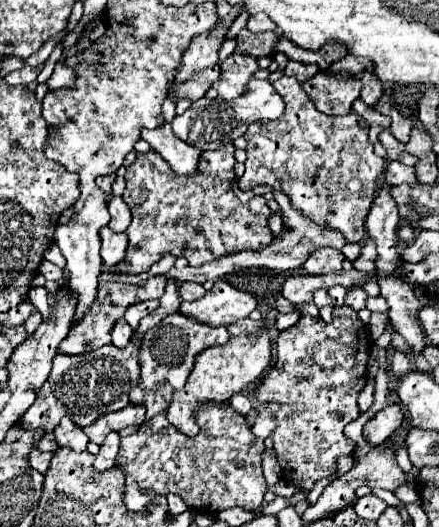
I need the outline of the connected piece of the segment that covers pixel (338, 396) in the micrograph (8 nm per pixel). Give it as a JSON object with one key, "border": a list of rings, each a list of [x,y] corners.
{"border":[[[348,305],[334,307],[334,319],[332,319],[332,323],[324,323],[320,317],[302,315],[296,325],[288,327],[286,331],[282,331],[282,333],[278,335],[278,341],[276,341],[276,345],[278,345],[278,347],[276,347],[276,365],[264,375],[262,383],[254,389],[254,395],[256,395],[256,399],[258,399],[260,403],[278,403],[278,405],[280,405],[278,413],[274,413],[276,429],[272,431],[270,439],[274,441],[274,453],[276,453],[276,459],[278,459],[278,463],[280,463],[280,469],[282,469],[284,479],[286,479],[288,483],[292,483],[296,489],[306,489],[306,491],[310,491],[316,481],[320,481],[320,479],[330,477],[330,475],[336,473],[336,459],[338,459],[340,455],[352,455],[352,451],[354,451],[354,443],[342,433],[342,429],[344,429],[350,421],[354,421],[354,419],[360,415],[360,413],[358,413],[358,403],[356,403],[356,401],[358,401],[358,393],[360,393],[362,387],[366,385],[366,359],[370,357],[368,345],[364,345],[364,349],[362,349],[362,345],[360,345],[362,341],[368,341],[366,327],[364,327],[364,323],[360,323],[358,313],[356,313],[354,309],[350,309]]]}

